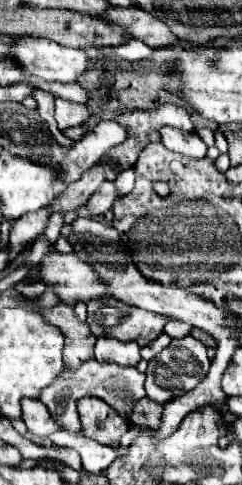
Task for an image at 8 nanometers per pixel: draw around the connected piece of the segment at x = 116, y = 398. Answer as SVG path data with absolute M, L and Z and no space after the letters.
M88 360L78 370L62 370L62 374L46 390L42 390L40 400L48 406L50 414L54 414L54 418L58 418L58 422L62 422L62 426L66 426L68 432L80 434L82 429L76 402L82 396L92 396L93 394L93 396L105 400L122 417L130 419L135 403L146 396L144 382L145 374L136 368L122 368L122 366L114 366L114 364L100 364L96 360Z

